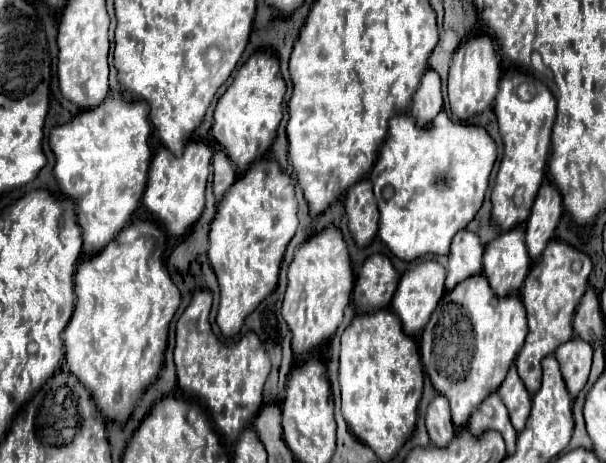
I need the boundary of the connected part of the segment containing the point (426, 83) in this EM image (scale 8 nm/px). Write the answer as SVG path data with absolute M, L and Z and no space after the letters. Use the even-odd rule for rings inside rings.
M427 70L421 78L421 84L413 96L413 106L409 110L411 118L419 128L431 128L433 118L441 112L443 98L441 98L441 80L435 70Z

